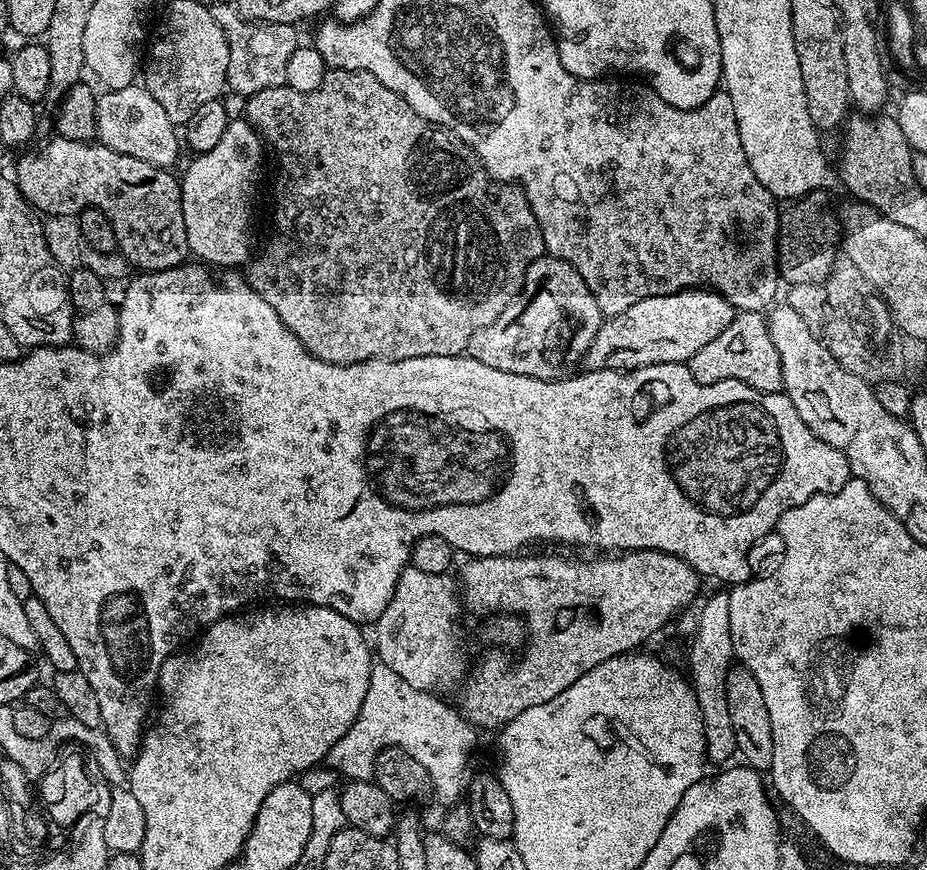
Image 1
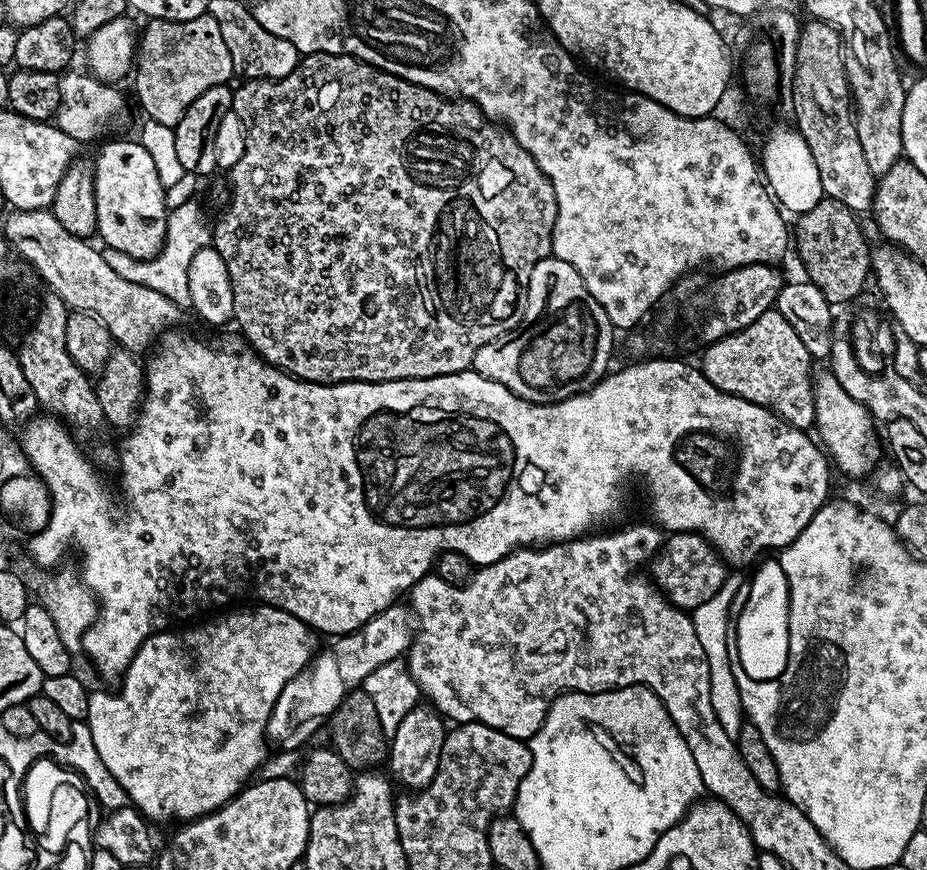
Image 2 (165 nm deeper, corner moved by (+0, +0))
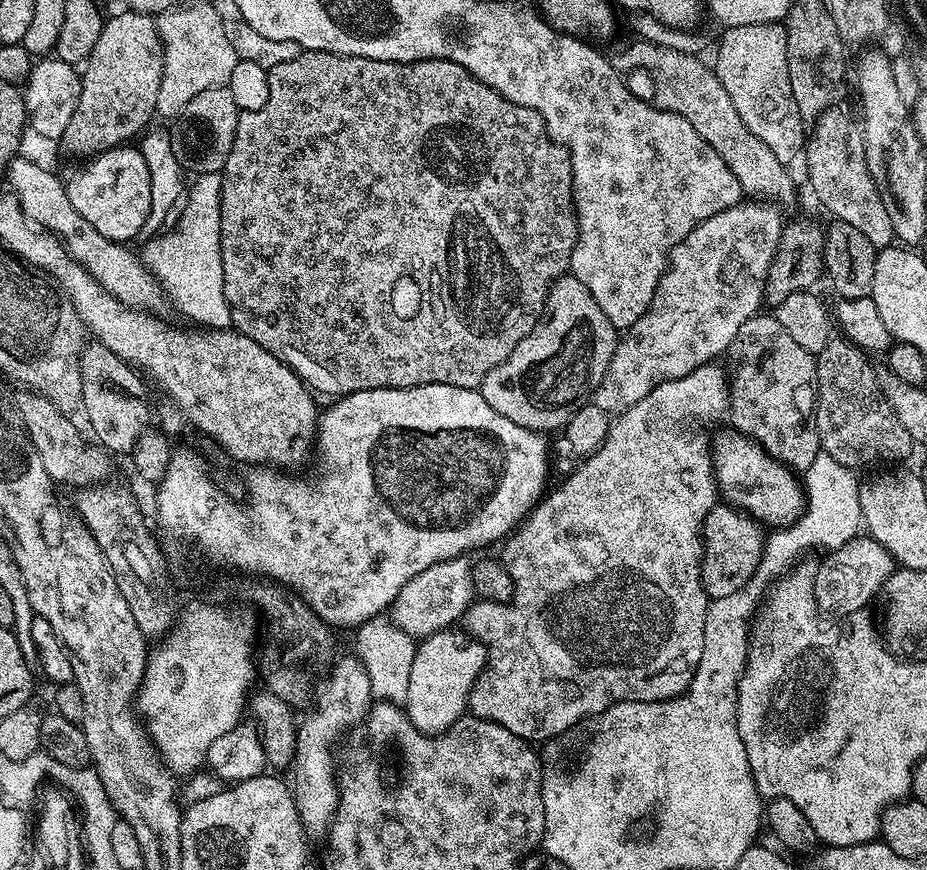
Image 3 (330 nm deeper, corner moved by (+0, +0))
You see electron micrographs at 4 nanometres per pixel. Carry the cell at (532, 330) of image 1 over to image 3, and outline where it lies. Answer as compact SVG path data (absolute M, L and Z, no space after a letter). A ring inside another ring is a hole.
M559 276L548 291L544 312L534 330L484 376L478 390L502 418L510 418L510 422L531 432L555 433L593 399L617 341L618 330L602 314L602 306L594 302L594 294L576 276Z

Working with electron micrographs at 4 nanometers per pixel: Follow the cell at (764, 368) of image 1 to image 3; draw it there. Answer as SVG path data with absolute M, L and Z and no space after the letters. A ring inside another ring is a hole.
M757 314L743 322L738 330L726 359L732 363L730 367L730 421L735 431L756 444L760 444L781 465L789 470L803 474L818 458L821 451L819 436L813 416L816 413L816 357L811 352L802 350L775 318L775 315Z

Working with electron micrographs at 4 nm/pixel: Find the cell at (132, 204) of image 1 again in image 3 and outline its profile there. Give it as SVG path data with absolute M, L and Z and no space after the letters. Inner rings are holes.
M121 146L94 155L87 161L85 168L80 168L72 177L67 177L66 187L70 202L74 202L74 210L98 230L111 240L121 242L132 242L135 236L139 237L143 230L143 223L146 222L147 215L150 214L150 174L147 172L147 164L143 160L143 154L139 147Z

